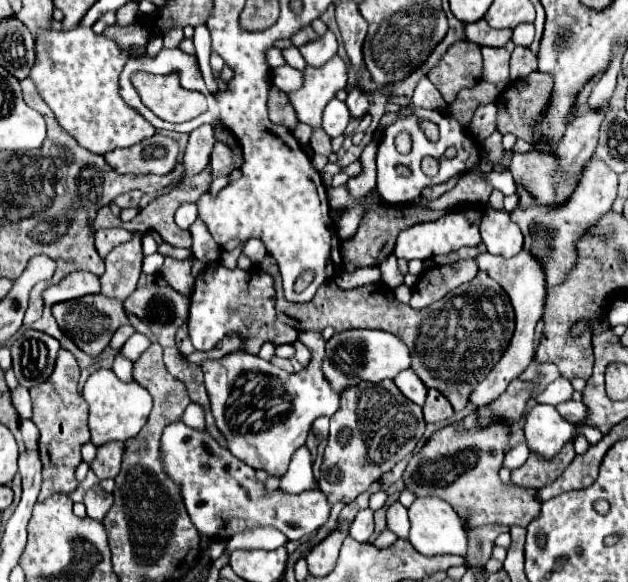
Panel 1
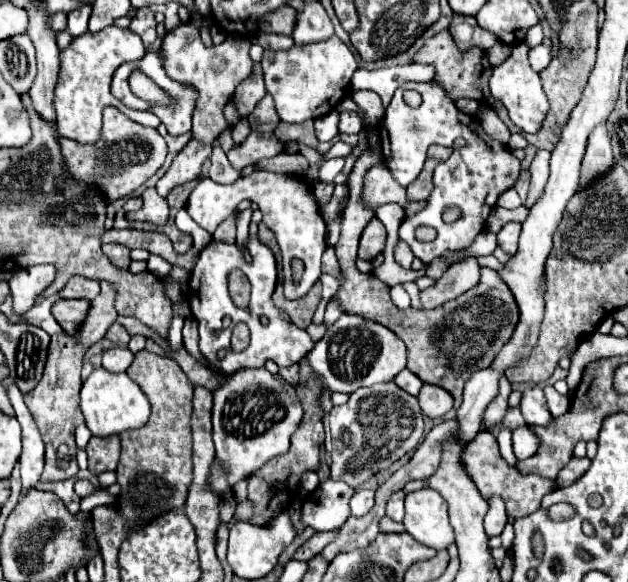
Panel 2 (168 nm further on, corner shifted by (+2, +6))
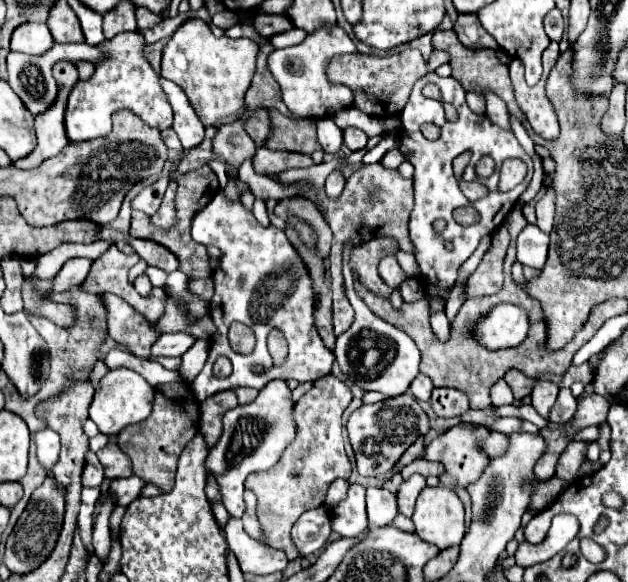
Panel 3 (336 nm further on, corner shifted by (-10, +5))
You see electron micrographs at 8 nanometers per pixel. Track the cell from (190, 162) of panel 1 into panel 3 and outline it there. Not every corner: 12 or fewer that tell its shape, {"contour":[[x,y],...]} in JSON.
{"contour":[[188,19],[160,75],[184,89],[208,127],[244,107],[252,39],[218,39]]}

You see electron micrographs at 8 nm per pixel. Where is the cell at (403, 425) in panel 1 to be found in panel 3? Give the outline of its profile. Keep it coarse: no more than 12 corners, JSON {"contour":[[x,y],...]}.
{"contour":[[410,393],[350,415],[358,473],[388,473],[430,429]]}

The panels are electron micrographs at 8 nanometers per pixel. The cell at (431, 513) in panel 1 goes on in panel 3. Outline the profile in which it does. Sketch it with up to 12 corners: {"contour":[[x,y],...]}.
{"contour":[[444,485],[420,493],[416,535],[438,549],[460,545],[464,505]]}

